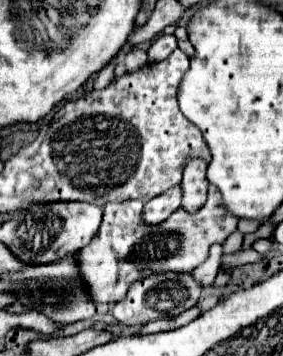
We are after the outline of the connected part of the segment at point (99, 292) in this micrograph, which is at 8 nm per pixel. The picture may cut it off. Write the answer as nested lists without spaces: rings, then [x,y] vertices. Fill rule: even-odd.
[[[210,185],[208,201],[198,213],[186,213],[178,209],[166,223],[146,227],[142,223],[142,201],[106,203],[104,219],[94,239],[82,247],[76,255],[82,283],[90,291],[94,303],[118,303],[126,297],[130,285],[154,273],[166,271],[192,271],[206,261],[214,243],[224,243],[230,233],[236,231],[238,219],[224,207],[220,191]]]

